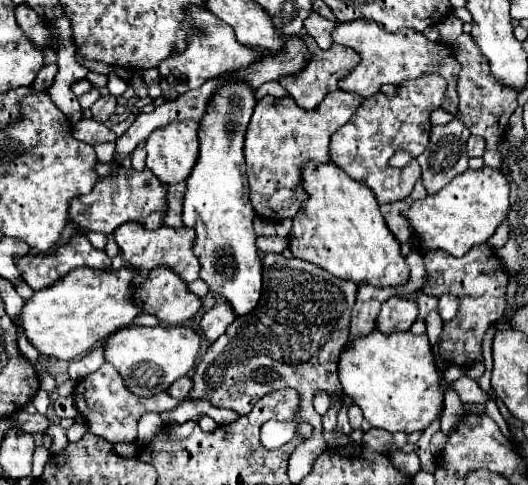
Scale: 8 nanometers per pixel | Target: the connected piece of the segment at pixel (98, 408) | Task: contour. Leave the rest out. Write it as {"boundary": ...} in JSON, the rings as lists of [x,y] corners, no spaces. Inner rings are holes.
{"boundary":[[[106,363],[92,375],[78,381],[78,385],[74,389],[74,399],[86,421],[88,431],[94,435],[102,435],[104,439],[108,439],[112,443],[134,443],[136,425],[144,413],[150,413],[150,411],[162,413],[162,411],[168,411],[168,409],[174,409],[180,405],[180,401],[168,397],[166,393],[160,393],[154,397],[138,397],[138,395],[130,393],[124,387],[122,377],[112,369],[112,365],[106,365]]]}

